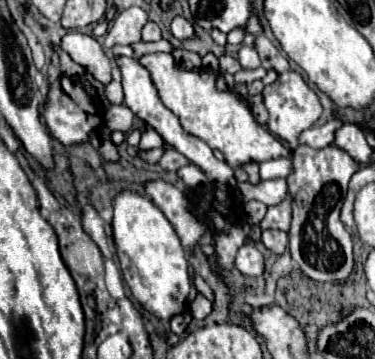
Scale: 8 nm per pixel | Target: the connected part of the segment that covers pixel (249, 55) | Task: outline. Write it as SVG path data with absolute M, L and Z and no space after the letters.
M244 45L238 51L238 61L240 61L240 65L244 69L256 69L258 67L258 53L256 53L256 49L250 49L250 47Z

